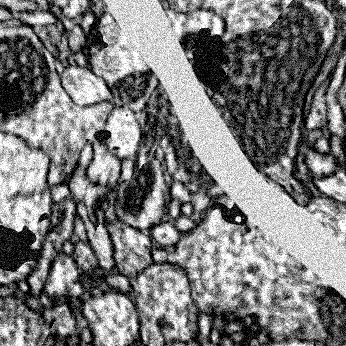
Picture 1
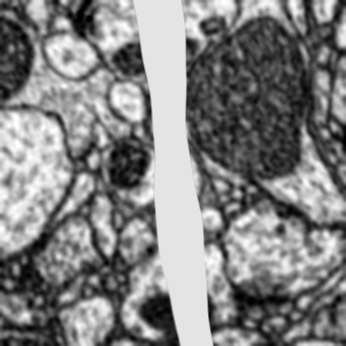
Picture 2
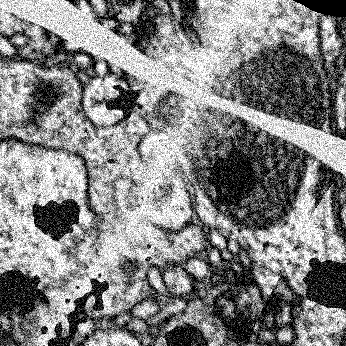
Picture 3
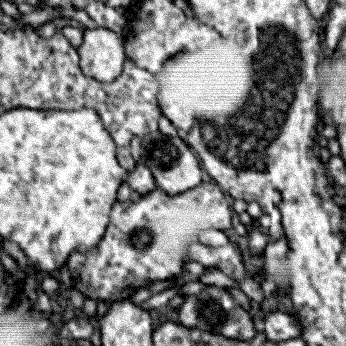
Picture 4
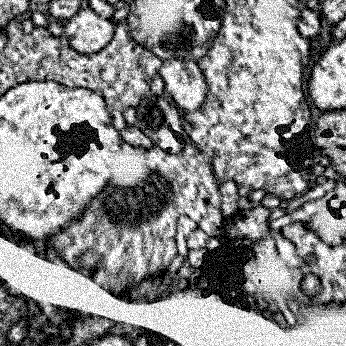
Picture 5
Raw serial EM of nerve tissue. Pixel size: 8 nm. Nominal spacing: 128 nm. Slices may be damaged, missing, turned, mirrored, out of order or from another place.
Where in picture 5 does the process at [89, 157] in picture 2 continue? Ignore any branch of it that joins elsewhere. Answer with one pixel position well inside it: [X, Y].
[134, 136]

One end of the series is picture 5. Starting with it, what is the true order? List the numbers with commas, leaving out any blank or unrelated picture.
5, 4, 3, 2, 1

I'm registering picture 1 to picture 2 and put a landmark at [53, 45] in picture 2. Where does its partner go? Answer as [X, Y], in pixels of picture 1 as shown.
[63, 71]

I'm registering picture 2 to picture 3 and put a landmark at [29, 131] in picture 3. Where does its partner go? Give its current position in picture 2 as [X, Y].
[0, 90]

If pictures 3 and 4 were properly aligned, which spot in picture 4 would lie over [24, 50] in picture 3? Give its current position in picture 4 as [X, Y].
[28, 16]

